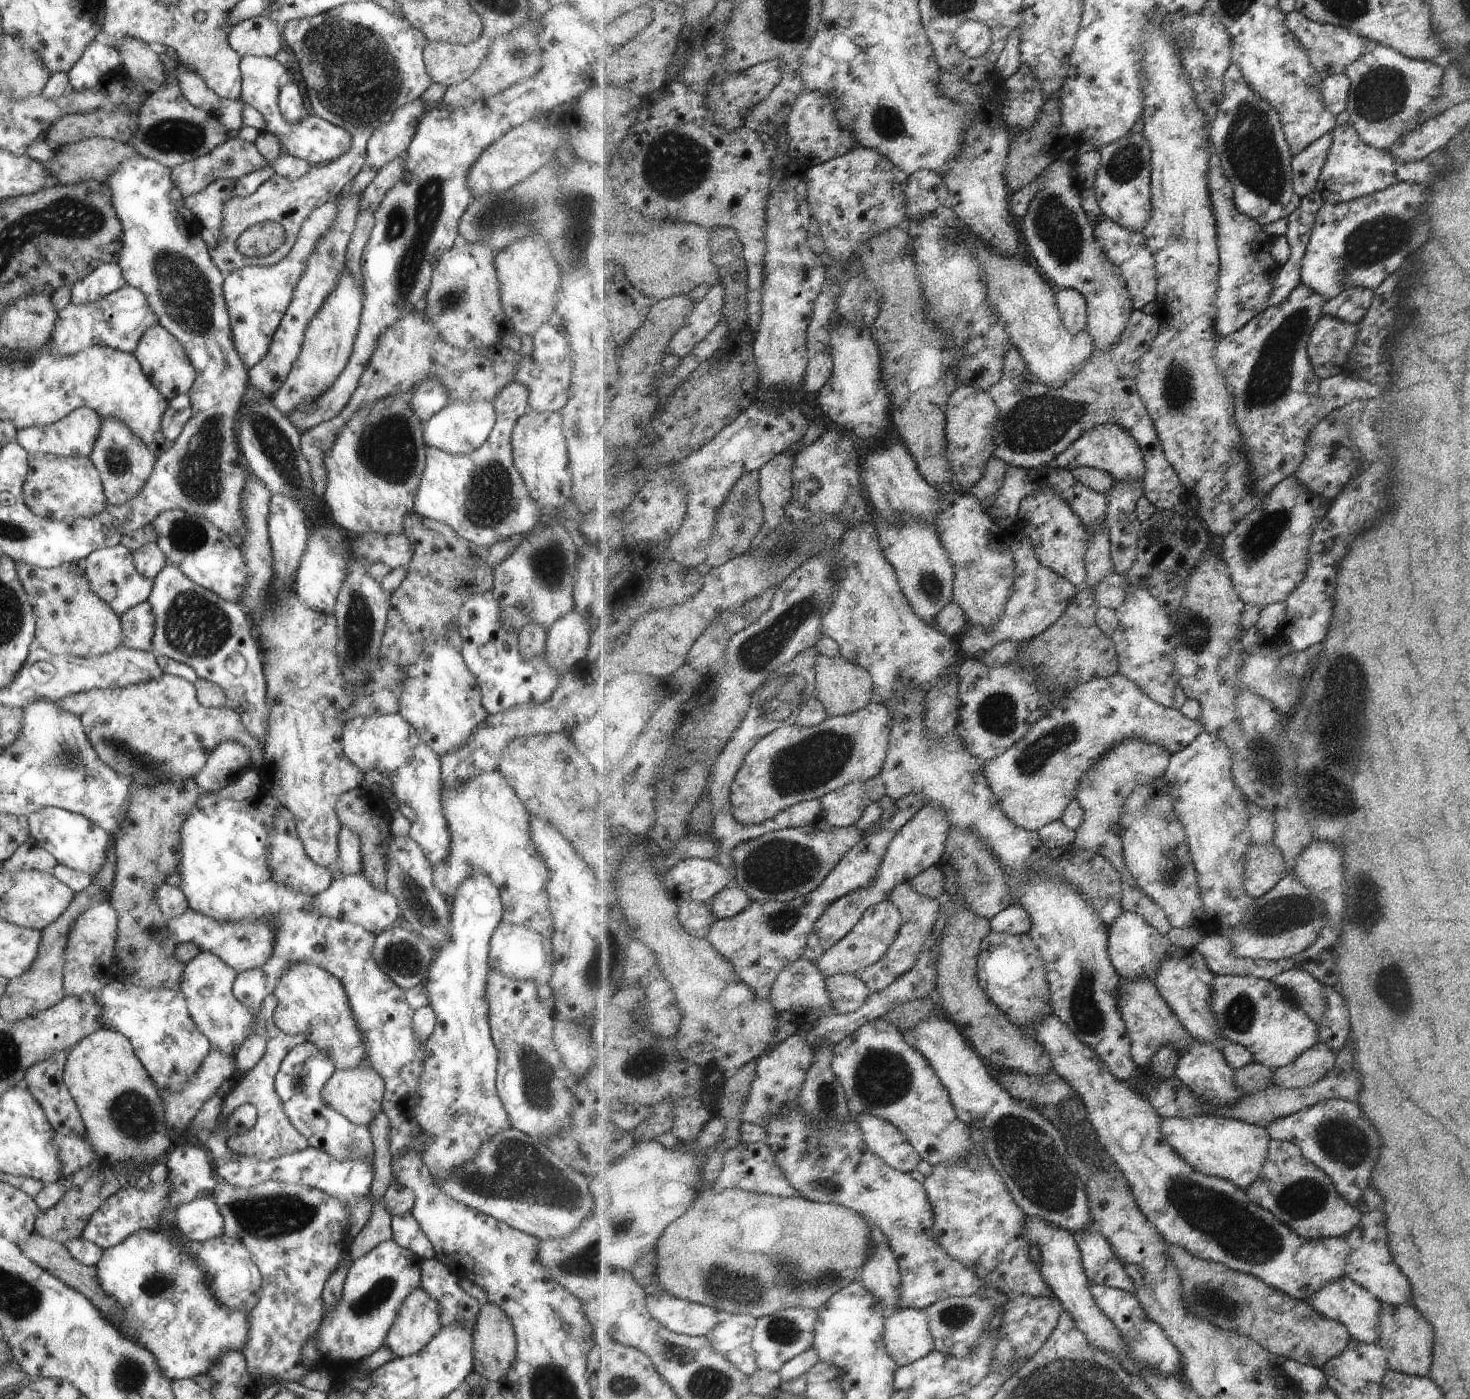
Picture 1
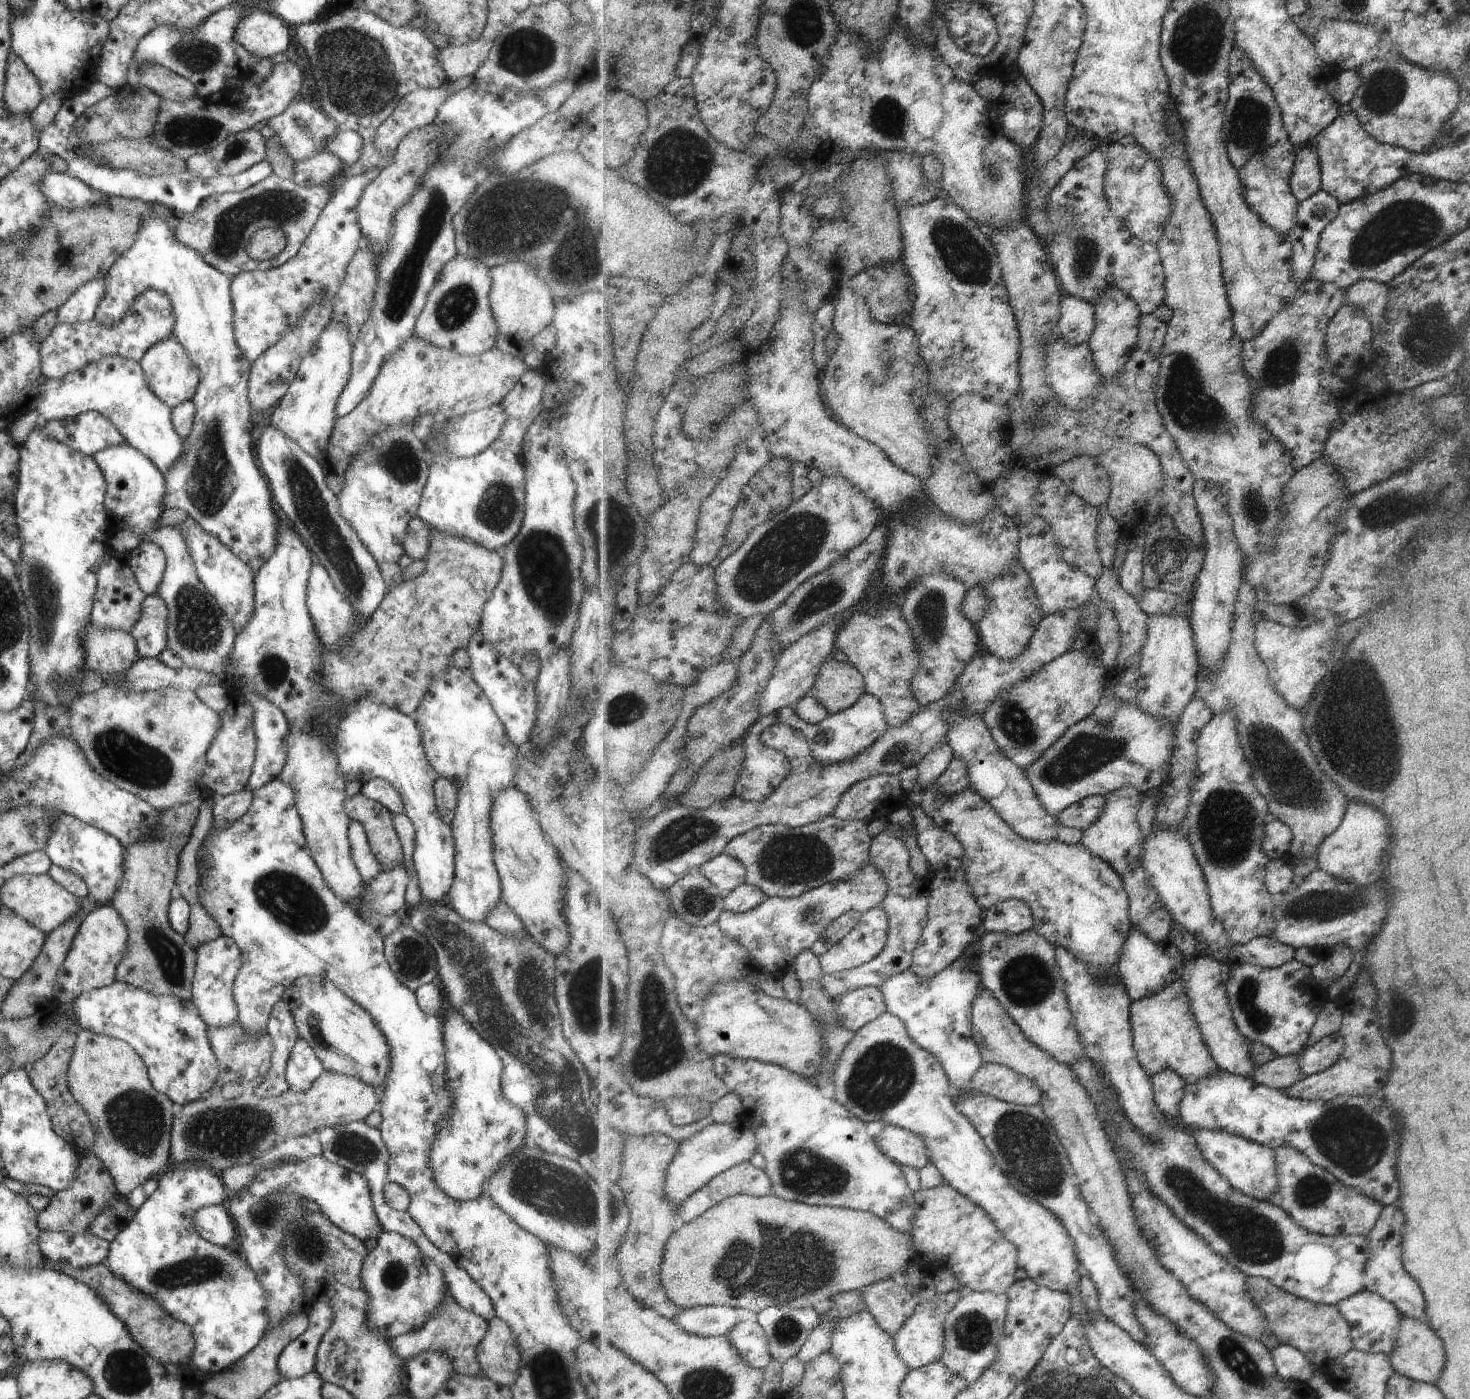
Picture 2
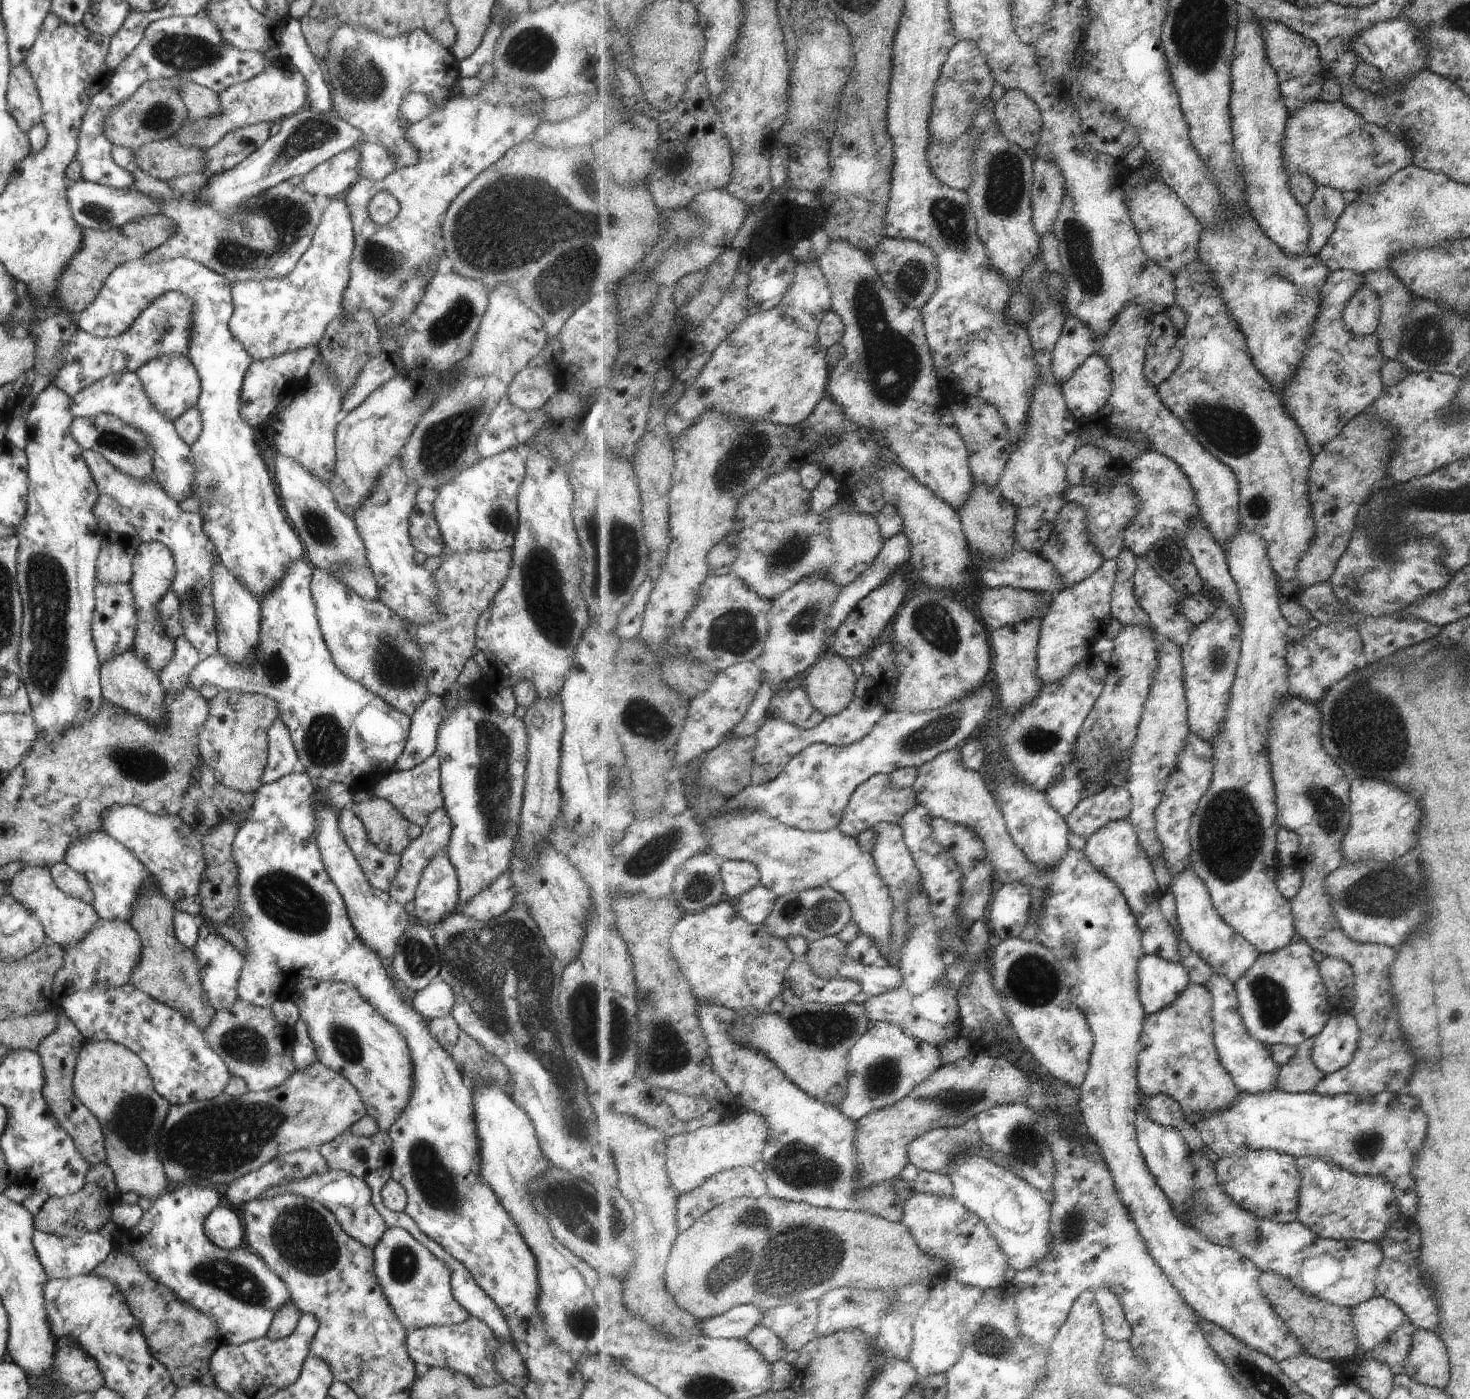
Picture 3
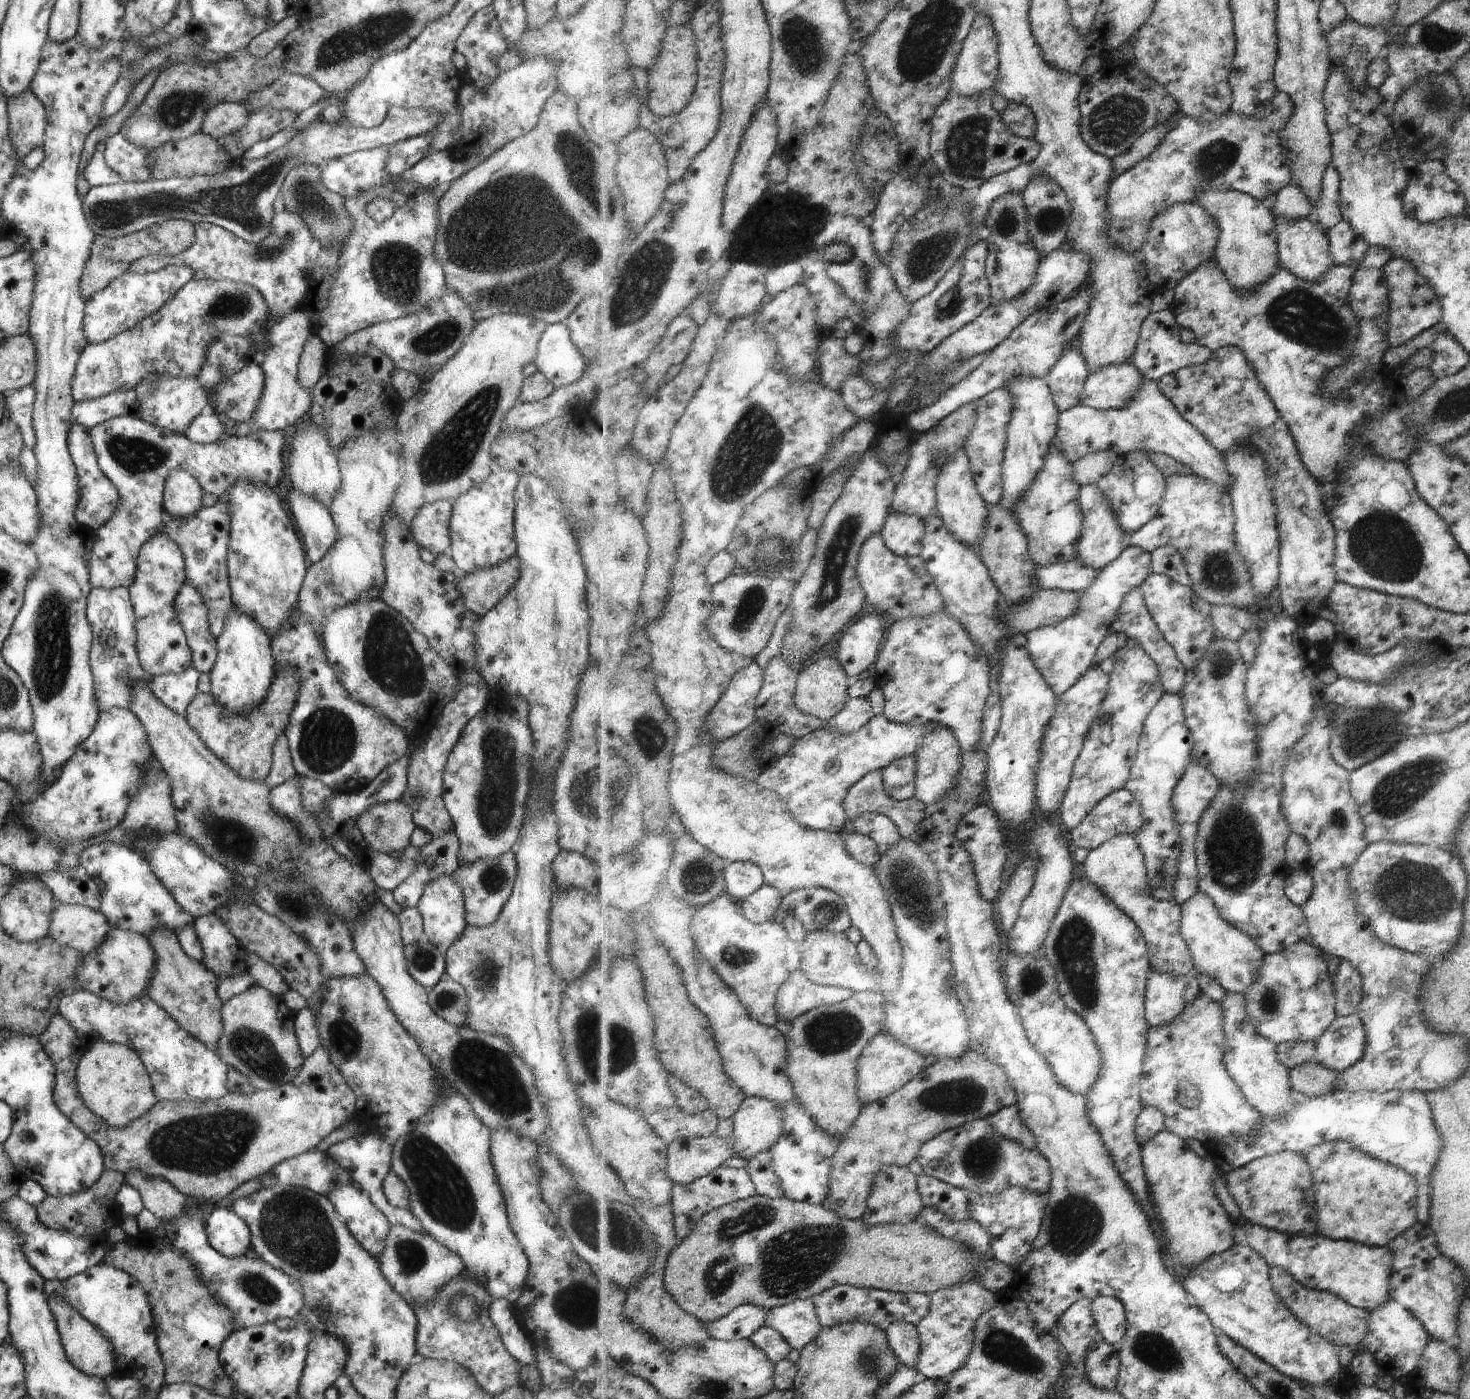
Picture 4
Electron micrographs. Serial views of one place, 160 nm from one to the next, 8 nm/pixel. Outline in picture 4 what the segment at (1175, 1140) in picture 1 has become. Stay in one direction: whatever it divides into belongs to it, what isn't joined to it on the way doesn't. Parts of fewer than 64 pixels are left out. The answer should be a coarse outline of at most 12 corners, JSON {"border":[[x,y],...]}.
{"border":[[1286,1151],[1227,1174],[1253,1225],[1319,1234],[1312,1169]]}

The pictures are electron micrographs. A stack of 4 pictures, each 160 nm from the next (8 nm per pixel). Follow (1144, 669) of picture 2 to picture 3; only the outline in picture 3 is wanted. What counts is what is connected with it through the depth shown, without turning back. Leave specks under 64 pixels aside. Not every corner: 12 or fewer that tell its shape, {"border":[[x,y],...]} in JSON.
{"border":[[1180,645],[1160,663],[1130,754],[1131,822],[1164,858],[1155,810],[1193,729]]}

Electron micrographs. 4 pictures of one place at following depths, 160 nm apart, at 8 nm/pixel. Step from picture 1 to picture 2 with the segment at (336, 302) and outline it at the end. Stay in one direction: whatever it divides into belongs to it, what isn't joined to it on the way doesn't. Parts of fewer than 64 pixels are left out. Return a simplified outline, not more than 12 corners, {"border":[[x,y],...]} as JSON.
{"border":[[330,320],[269,416],[319,463],[350,375],[346,326]]}

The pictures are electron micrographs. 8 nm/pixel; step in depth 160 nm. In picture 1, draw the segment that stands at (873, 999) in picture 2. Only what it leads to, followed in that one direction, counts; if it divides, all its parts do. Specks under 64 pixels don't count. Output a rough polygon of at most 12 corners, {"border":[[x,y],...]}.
{"border":[[855,974],[827,977],[839,1015],[856,1013],[873,994]]}

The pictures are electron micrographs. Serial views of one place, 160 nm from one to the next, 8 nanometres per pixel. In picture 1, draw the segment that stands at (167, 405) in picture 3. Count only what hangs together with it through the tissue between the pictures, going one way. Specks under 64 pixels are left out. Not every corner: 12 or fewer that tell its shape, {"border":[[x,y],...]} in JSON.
{"border":[[161,325],[132,352],[165,400],[186,394],[195,369]]}

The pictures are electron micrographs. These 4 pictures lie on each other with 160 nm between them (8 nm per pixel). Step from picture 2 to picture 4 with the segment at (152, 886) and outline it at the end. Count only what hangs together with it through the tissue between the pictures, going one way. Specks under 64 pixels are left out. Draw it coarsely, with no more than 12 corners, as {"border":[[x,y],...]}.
{"border":[[173,930],[144,937],[155,954],[144,993],[217,1053],[222,1003],[213,972]]}

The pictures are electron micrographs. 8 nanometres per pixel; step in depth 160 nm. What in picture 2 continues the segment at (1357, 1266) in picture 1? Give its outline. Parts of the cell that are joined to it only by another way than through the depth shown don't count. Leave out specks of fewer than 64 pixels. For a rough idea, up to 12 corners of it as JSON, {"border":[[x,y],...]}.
{"border":[[1387,1206],[1367,1236],[1365,1289],[1425,1320],[1421,1290],[1401,1268],[1405,1218]]}

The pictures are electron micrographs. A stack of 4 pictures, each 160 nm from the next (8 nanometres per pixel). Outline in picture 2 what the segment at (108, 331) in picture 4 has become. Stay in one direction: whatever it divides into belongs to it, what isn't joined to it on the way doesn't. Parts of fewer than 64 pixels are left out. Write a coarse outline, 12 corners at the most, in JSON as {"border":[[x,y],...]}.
{"border":[[158,210],[108,268],[117,323],[170,298],[200,372],[162,507],[186,512],[255,574],[277,510],[255,460],[250,362],[229,276]]}

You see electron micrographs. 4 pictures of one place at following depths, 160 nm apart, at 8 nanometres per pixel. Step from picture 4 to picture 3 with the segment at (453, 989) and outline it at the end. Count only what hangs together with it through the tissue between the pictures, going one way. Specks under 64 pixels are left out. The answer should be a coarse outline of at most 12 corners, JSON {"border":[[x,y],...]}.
{"border":[[433,978],[410,1005],[425,1019],[449,1017],[452,988]]}

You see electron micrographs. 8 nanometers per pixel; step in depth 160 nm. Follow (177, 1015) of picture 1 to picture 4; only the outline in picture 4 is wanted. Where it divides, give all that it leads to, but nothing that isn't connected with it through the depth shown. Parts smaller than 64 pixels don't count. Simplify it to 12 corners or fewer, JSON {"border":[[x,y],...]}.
{"border":[[80,989],[58,1014],[86,1045],[131,1048],[157,1101],[214,1100],[228,1066],[145,993]]}

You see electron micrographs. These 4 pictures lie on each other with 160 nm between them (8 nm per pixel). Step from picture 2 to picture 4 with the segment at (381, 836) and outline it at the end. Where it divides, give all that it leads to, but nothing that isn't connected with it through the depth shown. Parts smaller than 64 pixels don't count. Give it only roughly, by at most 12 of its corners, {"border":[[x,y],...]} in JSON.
{"border":[[399,800],[373,804],[355,822],[366,844],[404,851],[416,828]]}

